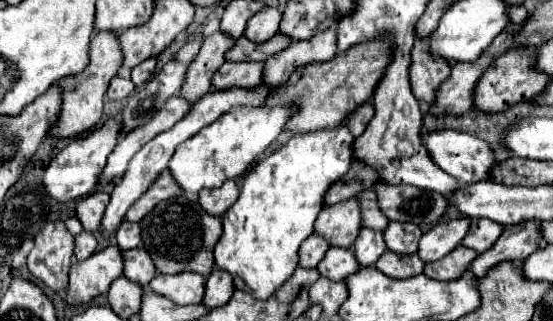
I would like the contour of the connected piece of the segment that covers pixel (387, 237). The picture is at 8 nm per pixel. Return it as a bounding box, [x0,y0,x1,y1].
[384,221,422,255]

